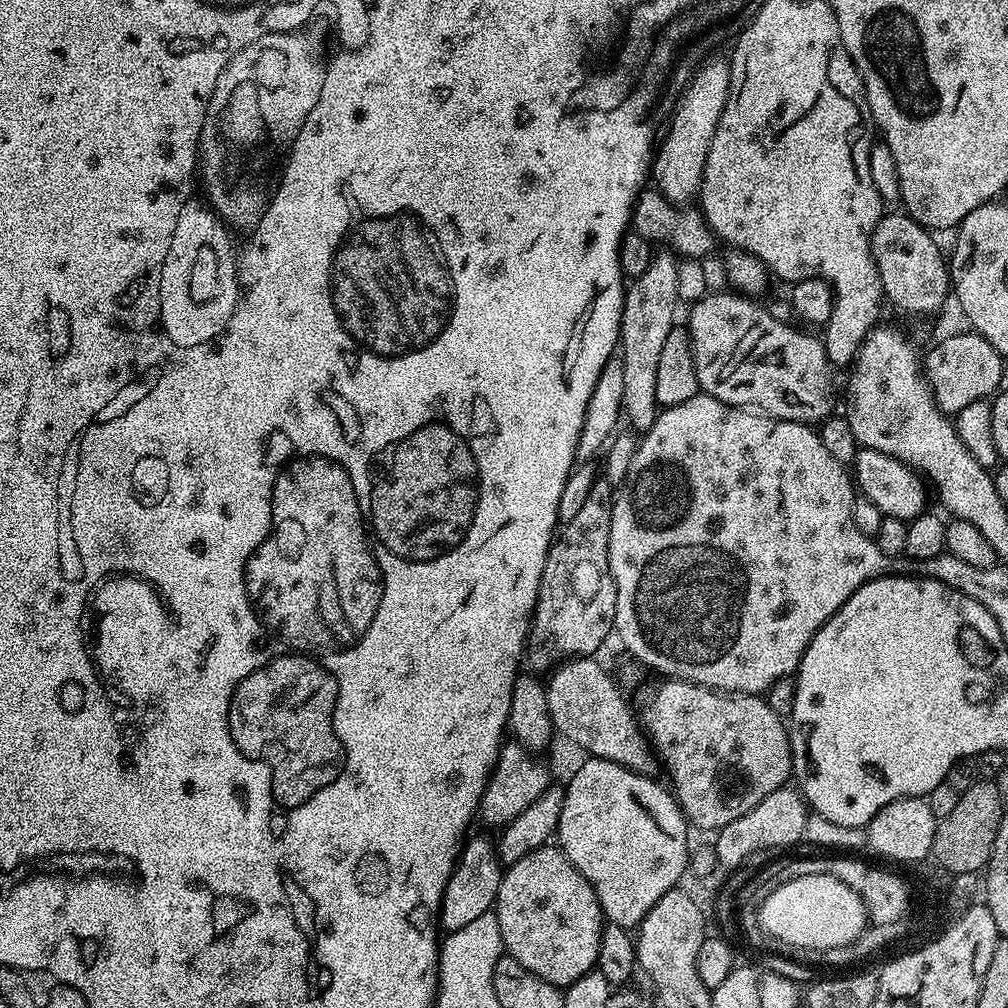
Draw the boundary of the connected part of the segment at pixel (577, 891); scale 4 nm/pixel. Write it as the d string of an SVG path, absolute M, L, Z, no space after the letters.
M559 847L539 848L507 865L494 913L501 926L505 953L555 988L568 988L597 967L600 935L606 923L604 913L590 882L582 878Z

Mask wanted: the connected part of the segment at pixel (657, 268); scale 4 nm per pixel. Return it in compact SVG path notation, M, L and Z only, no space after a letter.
M657 251L652 257L650 266L646 266L646 274L635 277L627 285L624 293L624 309L620 319L619 355L622 357L622 412L626 417L627 427L633 433L643 434L654 426L658 415L656 403L656 387L658 386L658 357L662 354L670 330L677 323L676 303L681 299L678 294L678 260L671 251Z

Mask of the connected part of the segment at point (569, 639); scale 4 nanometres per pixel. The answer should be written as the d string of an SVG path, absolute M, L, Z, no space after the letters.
M597 478L590 488L590 494L583 500L578 514L565 523L553 539L552 548L546 558L546 566L542 570L536 611L532 613L530 625L530 643L526 648L526 664L529 664L527 667L533 673L547 673L553 666L569 658L595 657L596 651L603 646L604 639L608 635L610 637L613 635L616 623L616 583L612 577L608 557L613 495L613 485L603 478Z

